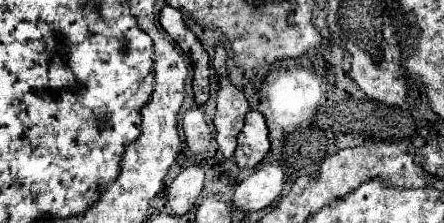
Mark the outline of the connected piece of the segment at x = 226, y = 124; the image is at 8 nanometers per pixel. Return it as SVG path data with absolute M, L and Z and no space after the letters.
M223 45L215 49L213 67L219 75L219 93L217 93L217 111L213 117L215 129L217 129L217 143L219 149L227 159L233 157L233 151L237 147L237 135L243 127L243 117L249 111L249 103L245 95L235 89L227 79L227 67L225 67L227 53Z

